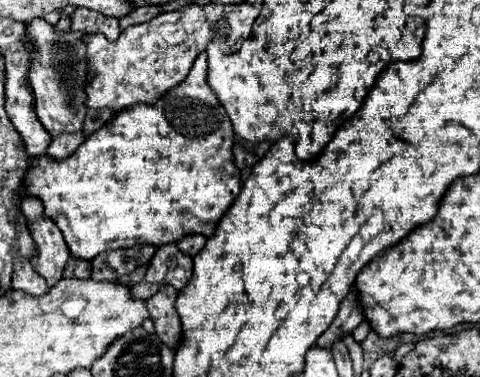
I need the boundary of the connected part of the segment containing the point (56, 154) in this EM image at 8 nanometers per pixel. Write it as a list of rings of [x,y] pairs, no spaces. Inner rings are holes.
[[[76,132],[76,134],[60,134],[60,136],[56,136],[50,142],[46,156],[48,158],[54,158],[54,160],[64,160],[64,158],[72,156],[72,152],[76,152],[76,148],[84,142],[84,138],[86,136],[82,132]]]

